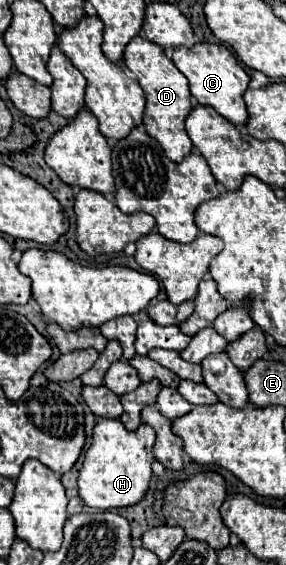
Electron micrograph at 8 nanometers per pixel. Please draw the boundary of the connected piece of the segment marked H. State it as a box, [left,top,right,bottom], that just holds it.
[78,417,154,511]

